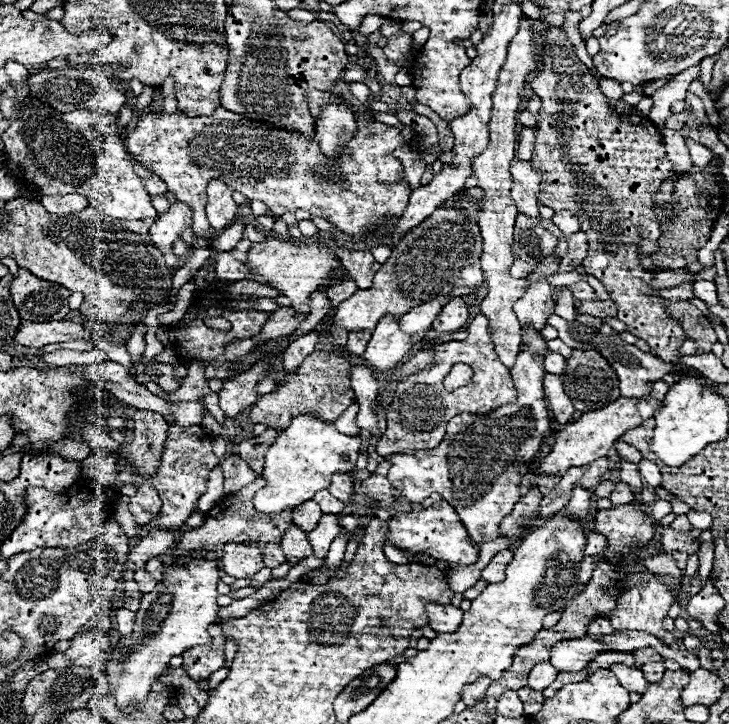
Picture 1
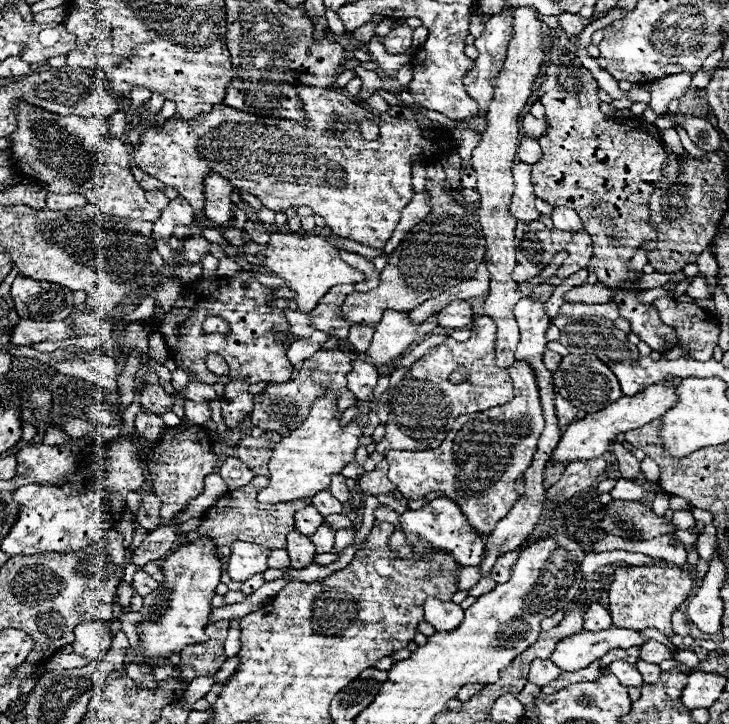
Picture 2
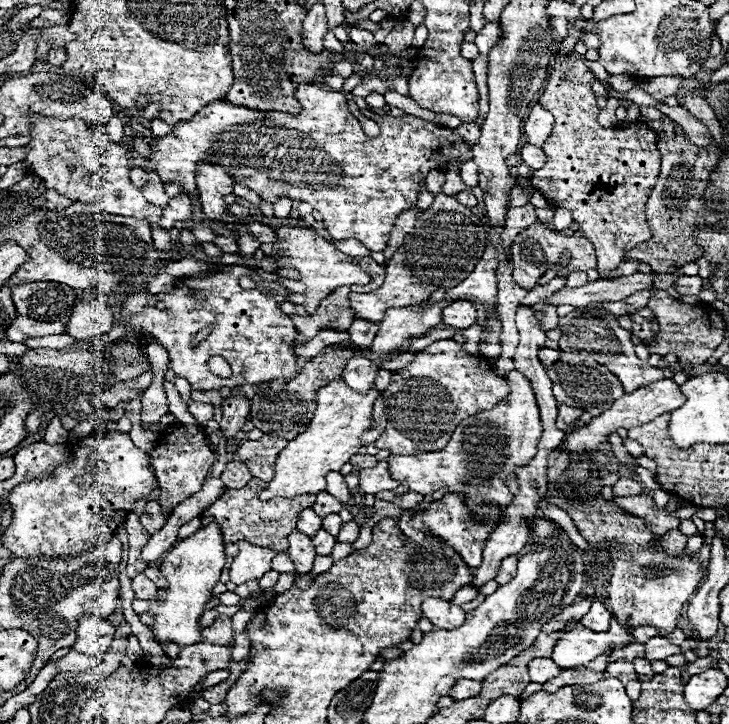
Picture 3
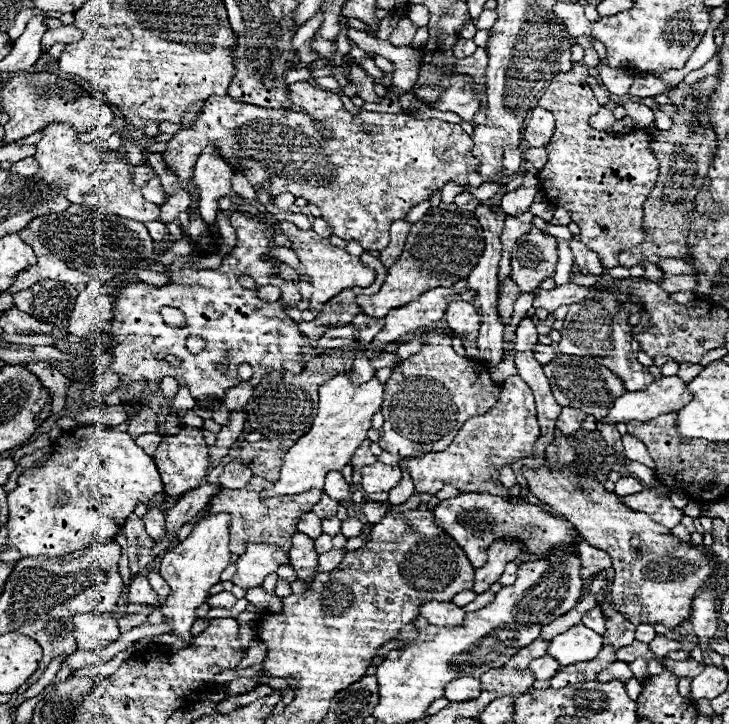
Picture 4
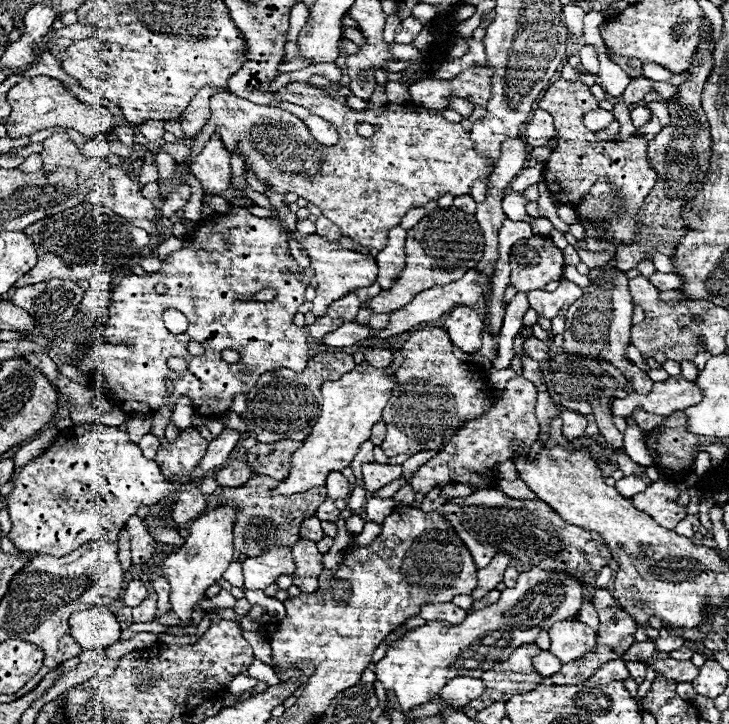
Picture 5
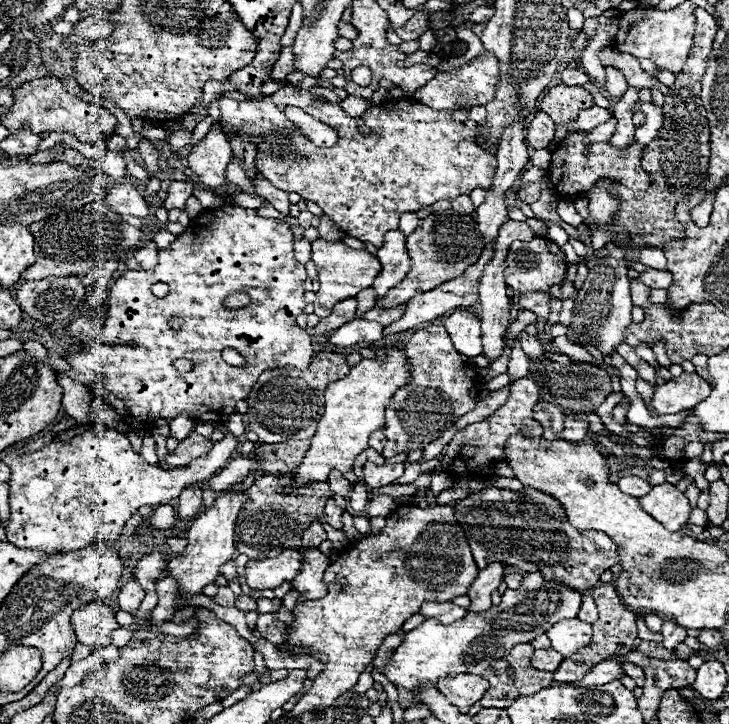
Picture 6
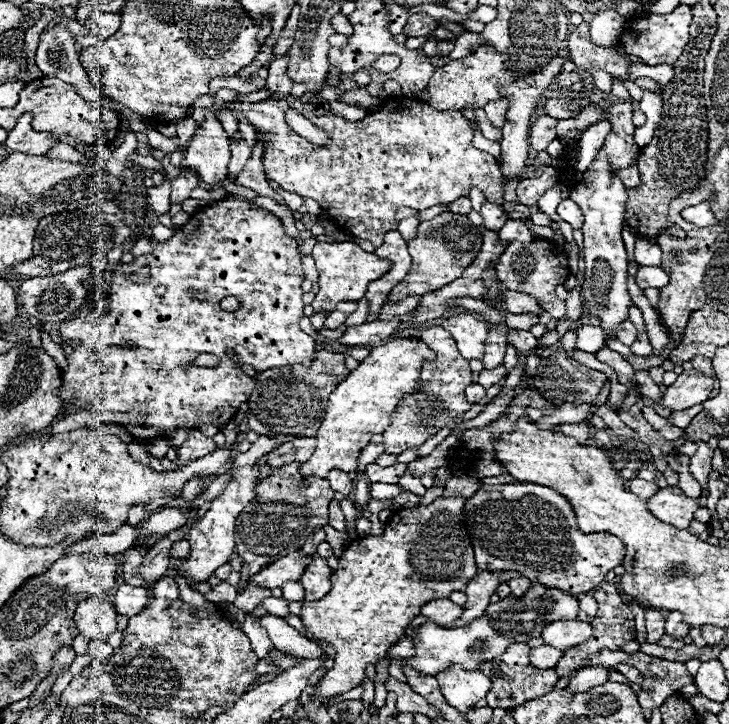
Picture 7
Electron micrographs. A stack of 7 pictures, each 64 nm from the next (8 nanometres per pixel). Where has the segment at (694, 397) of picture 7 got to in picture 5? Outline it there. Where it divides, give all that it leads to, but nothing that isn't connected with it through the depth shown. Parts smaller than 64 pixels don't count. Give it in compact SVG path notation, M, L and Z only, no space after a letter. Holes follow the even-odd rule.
M674 376L664 382L656 382L654 390L648 396L628 394L622 400L612 402L612 414L628 418L636 408L642 408L650 414L670 416L678 410L686 410L702 400L702 390L684 376Z

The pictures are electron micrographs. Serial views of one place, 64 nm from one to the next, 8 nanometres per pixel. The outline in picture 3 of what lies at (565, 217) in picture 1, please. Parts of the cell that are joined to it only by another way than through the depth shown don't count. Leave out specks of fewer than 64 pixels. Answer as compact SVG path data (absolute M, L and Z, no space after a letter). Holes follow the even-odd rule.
M556 208L556 212L554 212L554 222L552 222L552 224L554 224L558 230L568 228L572 222L574 222L574 220L572 220L570 210L566 210L566 208Z

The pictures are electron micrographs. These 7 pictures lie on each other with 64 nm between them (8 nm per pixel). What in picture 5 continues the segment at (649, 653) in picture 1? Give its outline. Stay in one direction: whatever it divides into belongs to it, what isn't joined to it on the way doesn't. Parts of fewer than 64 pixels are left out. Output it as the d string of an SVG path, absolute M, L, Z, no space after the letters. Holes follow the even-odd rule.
M662 628L660 630L660 638L656 640L656 648L660 650L660 652L672 652L672 650L678 650L680 646L684 646L684 636L682 634L678 634L678 632L674 632L674 630L670 630L670 628Z

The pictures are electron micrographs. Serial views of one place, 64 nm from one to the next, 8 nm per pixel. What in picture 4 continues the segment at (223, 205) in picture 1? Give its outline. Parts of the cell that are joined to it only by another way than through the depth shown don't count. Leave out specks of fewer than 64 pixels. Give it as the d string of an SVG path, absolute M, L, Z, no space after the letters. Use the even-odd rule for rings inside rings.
M206 148L194 166L194 182L200 190L198 212L206 224L214 224L218 216L216 200L230 192L232 166L222 160L218 148Z

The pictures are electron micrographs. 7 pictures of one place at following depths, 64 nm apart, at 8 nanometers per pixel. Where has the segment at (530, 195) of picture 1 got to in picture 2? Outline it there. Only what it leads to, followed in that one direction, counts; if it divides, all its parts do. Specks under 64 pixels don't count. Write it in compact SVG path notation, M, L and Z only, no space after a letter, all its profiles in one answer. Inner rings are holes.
M518 162L512 168L514 180L516 180L516 190L512 196L512 204L510 204L510 214L516 218L516 222L530 222L530 220L538 220L540 212L534 208L534 186L530 180L530 164Z

